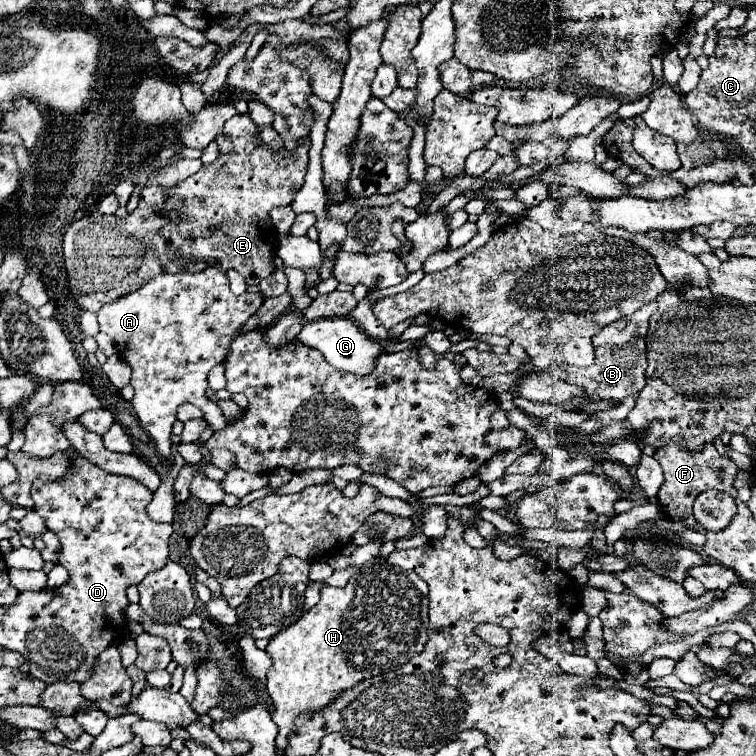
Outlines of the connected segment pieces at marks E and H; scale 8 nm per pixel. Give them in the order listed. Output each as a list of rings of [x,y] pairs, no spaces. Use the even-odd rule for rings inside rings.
[[[243,114],[233,116],[225,124],[223,134],[227,134],[233,140],[233,152],[227,156],[219,156],[211,164],[203,164],[197,174],[177,182],[173,186],[173,196],[166,196],[159,185],[149,184],[156,183],[156,177],[162,169],[151,173],[147,186],[140,194],[139,205],[133,212],[137,214],[137,218],[117,218],[103,214],[93,216],[91,210],[87,210],[81,222],[73,222],[73,226],[69,226],[69,242],[61,246],[61,254],[65,260],[63,268],[67,274],[71,296],[83,310],[97,312],[103,304],[137,290],[153,276],[163,272],[201,272],[207,264],[217,264],[223,272],[227,272],[229,268],[239,270],[243,276],[249,278],[249,284],[253,286],[275,270],[273,256],[277,248],[277,230],[271,226],[269,208],[289,204],[293,200],[293,190],[301,188],[307,172],[309,140],[303,140],[293,154],[287,154],[285,150],[269,152],[259,138],[259,128],[253,124],[249,116]],[[167,210],[177,210],[181,216],[185,216],[185,220],[181,224],[171,224],[165,218]],[[209,226],[215,226],[217,232],[211,234]]]
[[[369,560],[363,570],[353,574],[345,588],[325,586],[321,600],[309,612],[305,612],[297,624],[281,630],[267,644],[267,654],[273,660],[273,668],[267,674],[267,694],[273,702],[273,722],[279,728],[275,746],[281,754],[289,748],[289,736],[295,730],[295,720],[303,714],[315,714],[329,706],[339,692],[353,688],[365,678],[387,674],[413,656],[417,656],[427,644],[427,584],[413,570],[389,566],[385,560]]]

